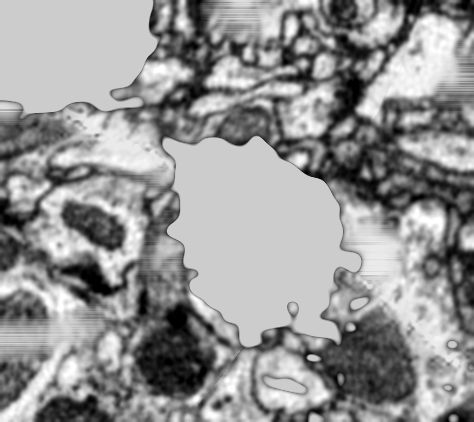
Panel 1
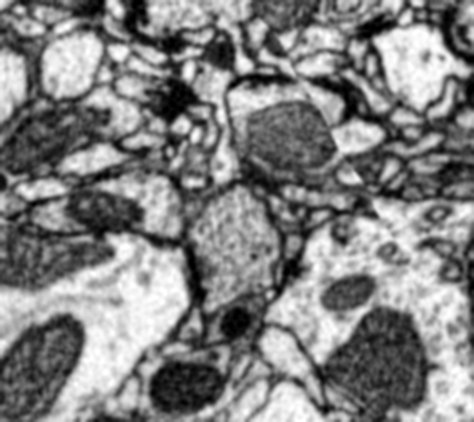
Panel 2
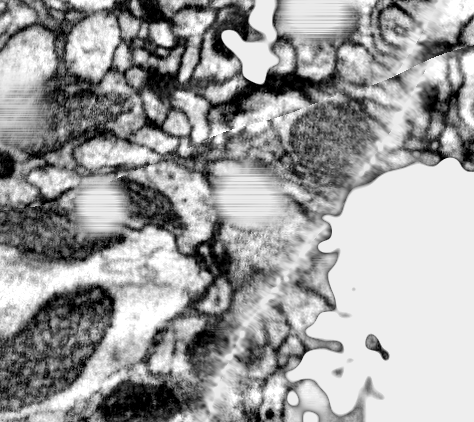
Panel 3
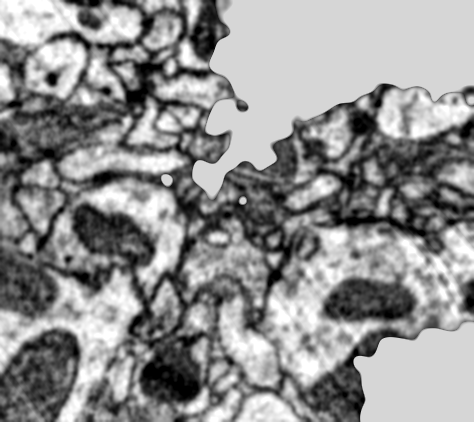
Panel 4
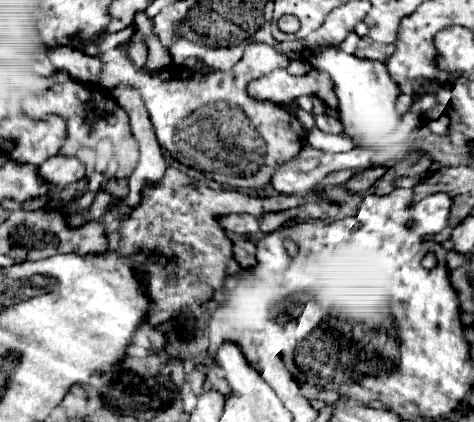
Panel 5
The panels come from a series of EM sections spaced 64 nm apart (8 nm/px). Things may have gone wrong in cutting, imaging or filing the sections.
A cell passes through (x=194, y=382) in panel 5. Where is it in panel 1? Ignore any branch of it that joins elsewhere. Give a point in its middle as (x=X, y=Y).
(x=174, y=365)

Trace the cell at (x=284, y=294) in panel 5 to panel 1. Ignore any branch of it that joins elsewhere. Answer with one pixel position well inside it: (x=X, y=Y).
(x=376, y=319)

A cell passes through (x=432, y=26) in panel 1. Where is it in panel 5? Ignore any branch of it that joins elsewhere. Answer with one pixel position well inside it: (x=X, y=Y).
(x=367, y=106)

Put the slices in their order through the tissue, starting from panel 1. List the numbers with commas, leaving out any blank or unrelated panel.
1, 4, 3, 2, 5

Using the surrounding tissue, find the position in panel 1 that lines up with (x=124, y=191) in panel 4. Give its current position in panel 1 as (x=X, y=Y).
(x=100, y=185)

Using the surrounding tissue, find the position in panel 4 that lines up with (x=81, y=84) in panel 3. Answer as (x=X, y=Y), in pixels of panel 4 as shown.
(x=43, y=108)

